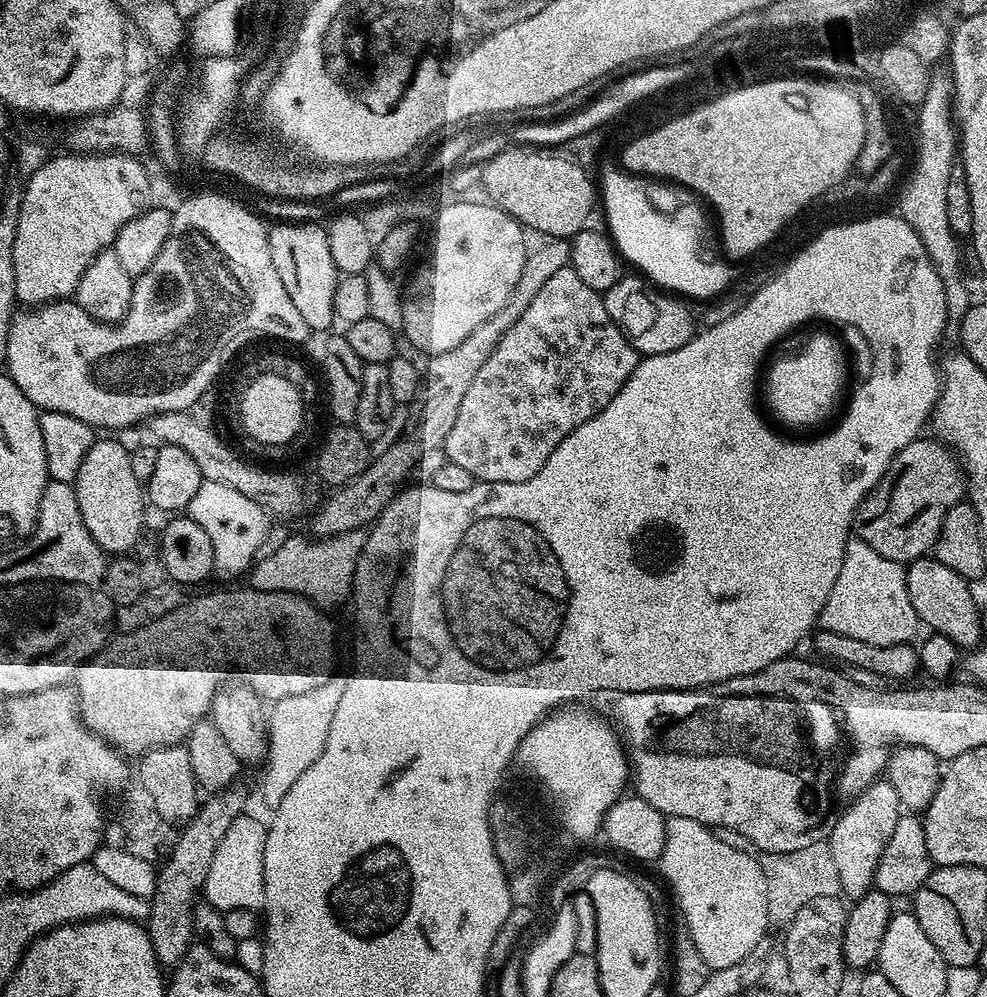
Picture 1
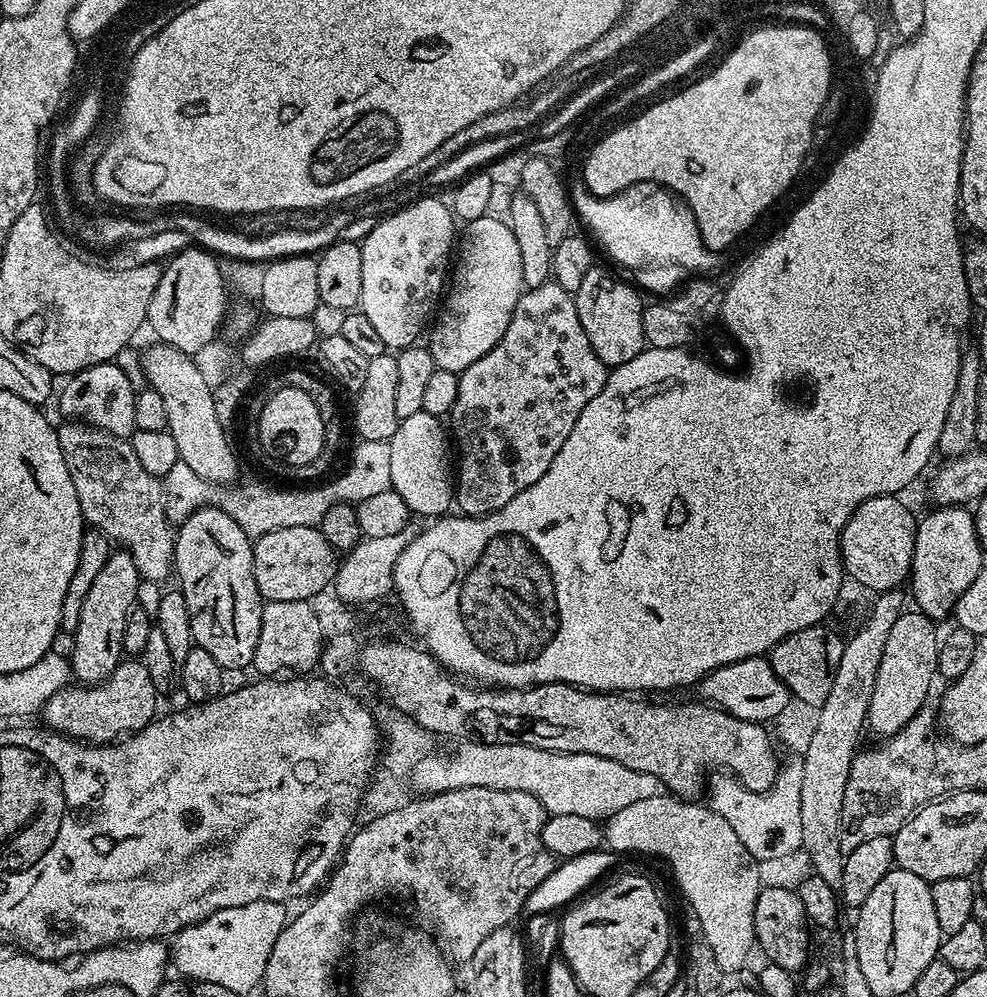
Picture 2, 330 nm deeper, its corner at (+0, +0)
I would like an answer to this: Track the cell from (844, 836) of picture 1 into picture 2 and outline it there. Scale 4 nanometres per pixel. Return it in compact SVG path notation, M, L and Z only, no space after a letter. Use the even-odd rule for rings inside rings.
M904 610L900 613L897 622L891 627L887 635L886 648L882 653L882 660L878 662L878 672L874 683L874 692L870 697L867 731L872 731L876 738L893 736L914 714L918 714L925 707L928 700L928 691L932 688L932 679L937 679L938 669L936 659L940 653L940 640L936 636L937 625L919 610Z

